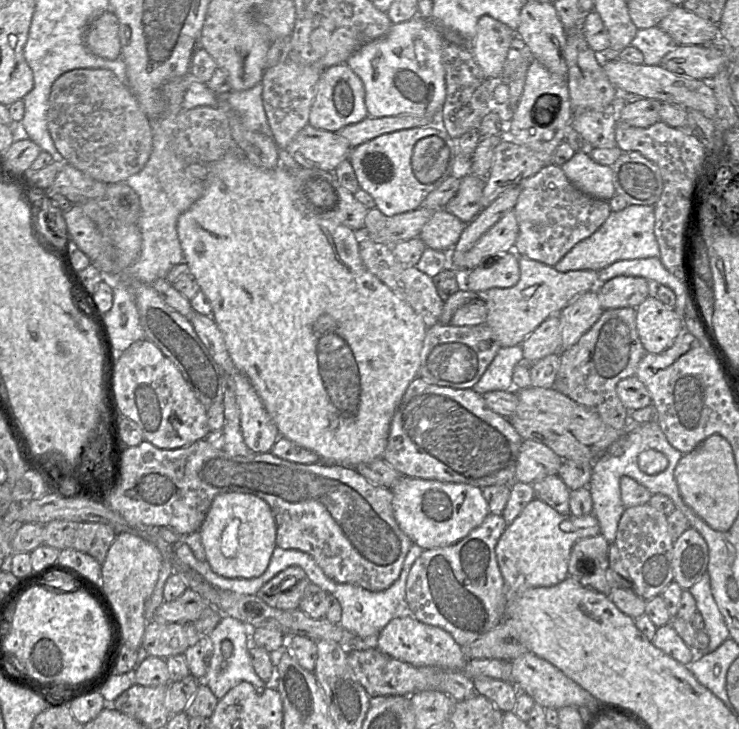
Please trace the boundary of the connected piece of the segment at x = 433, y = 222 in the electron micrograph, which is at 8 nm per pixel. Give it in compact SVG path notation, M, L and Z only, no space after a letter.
M444 208L434 210L422 227L420 237L429 248L447 253L459 240L466 224Z

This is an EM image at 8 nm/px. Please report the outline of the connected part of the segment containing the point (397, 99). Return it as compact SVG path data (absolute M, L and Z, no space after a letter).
M420 15L392 23L387 32L358 48L346 61L364 85L368 116L437 116L445 101L444 38L430 19Z

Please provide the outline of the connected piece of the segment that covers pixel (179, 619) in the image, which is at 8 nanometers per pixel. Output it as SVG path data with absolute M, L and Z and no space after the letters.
M187 589L172 602L163 602L152 621L165 623L193 623L208 607L208 603L195 591Z

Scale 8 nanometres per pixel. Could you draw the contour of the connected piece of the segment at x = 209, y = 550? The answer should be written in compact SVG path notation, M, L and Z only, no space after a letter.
M246 493L217 495L198 531L212 570L229 579L253 579L267 569L276 548L276 522L270 506L261 498Z

